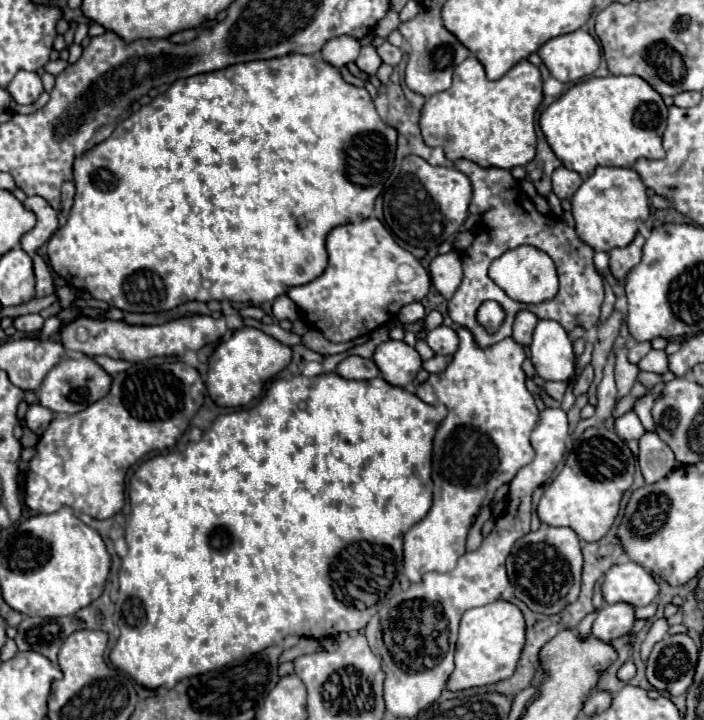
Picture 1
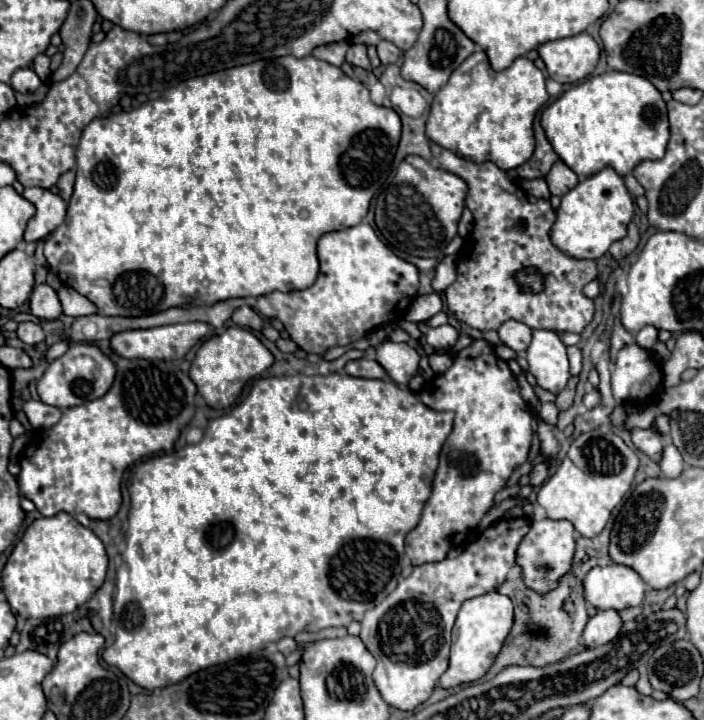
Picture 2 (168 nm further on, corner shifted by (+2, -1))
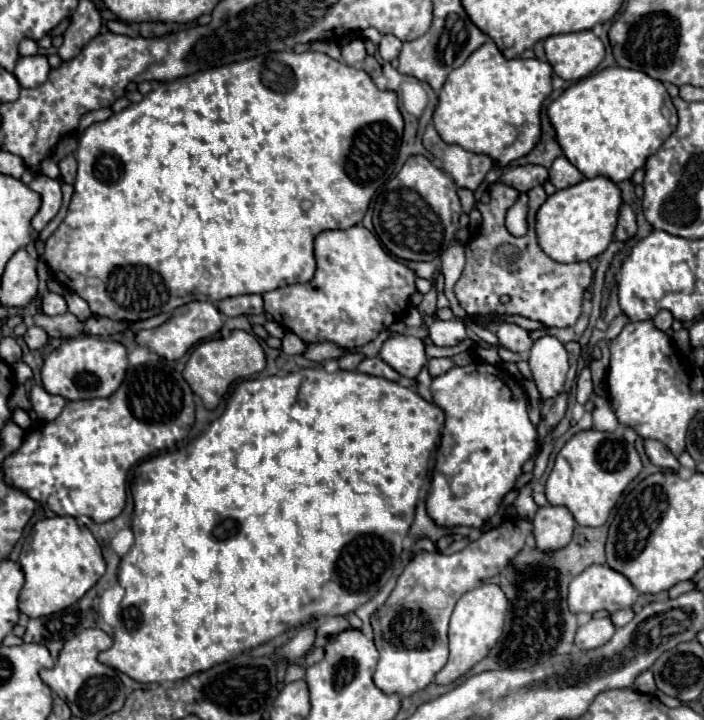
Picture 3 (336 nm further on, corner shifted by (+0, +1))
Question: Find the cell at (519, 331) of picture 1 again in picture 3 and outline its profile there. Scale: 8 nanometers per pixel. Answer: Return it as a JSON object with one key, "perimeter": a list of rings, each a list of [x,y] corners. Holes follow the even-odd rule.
{"perimeter":[[[500,323],[496,335],[498,335],[500,343],[514,353],[526,353],[526,351],[530,351],[530,347],[534,343],[526,329],[512,325],[512,323]]]}

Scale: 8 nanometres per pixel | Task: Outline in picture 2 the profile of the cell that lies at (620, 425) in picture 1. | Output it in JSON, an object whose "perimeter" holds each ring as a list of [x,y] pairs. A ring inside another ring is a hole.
{"perimeter":[[[634,429],[632,431],[632,441],[652,461],[662,459],[662,437],[658,433],[654,433],[652,429]]]}

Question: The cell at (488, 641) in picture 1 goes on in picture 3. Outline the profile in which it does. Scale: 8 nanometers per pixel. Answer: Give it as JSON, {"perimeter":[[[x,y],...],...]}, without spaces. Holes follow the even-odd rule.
{"perimeter":[[[484,583],[478,589],[472,589],[458,599],[448,629],[450,657],[448,663],[442,667],[442,671],[436,675],[438,685],[450,685],[452,681],[466,675],[478,661],[482,661],[488,655],[488,651],[496,645],[496,641],[502,635],[506,609],[508,609],[508,599],[504,597],[502,589],[492,583]]]}

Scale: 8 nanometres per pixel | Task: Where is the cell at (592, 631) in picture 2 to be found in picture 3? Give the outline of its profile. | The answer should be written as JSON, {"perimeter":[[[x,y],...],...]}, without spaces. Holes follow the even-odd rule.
{"perimeter":[[[592,617],[586,625],[582,625],[576,633],[576,645],[580,649],[596,649],[604,643],[608,643],[614,635],[614,623],[610,621],[610,617]]]}

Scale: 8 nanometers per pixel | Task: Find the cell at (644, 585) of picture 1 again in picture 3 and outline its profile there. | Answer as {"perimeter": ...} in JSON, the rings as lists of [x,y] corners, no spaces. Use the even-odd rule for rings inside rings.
{"perimeter":[[[590,565],[570,581],[568,605],[574,613],[592,615],[602,609],[614,613],[632,607],[636,599],[638,591],[630,579],[608,565]]]}

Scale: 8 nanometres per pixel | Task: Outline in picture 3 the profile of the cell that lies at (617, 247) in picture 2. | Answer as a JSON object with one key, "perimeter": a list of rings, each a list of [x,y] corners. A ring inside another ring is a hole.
{"perimeter":[[[624,203],[620,209],[620,219],[618,219],[618,227],[616,227],[614,237],[616,237],[616,241],[628,241],[636,235],[636,229],[638,229],[636,227],[636,215],[630,209],[630,205]]]}

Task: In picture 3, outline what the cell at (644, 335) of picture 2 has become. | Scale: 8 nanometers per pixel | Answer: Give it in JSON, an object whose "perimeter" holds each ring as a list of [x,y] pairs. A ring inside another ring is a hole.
{"perimeter":[[[660,311],[660,313],[656,313],[656,317],[654,317],[652,321],[654,321],[656,329],[660,329],[660,331],[668,331],[674,319],[672,319],[672,313],[668,313],[668,311]]]}

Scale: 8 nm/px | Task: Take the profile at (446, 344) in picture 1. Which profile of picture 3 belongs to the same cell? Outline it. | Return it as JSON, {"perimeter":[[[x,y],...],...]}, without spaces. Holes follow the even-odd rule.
{"perimeter":[[[436,319],[428,327],[428,335],[432,343],[438,347],[454,347],[466,339],[466,327],[458,319],[450,319],[450,321]]]}

